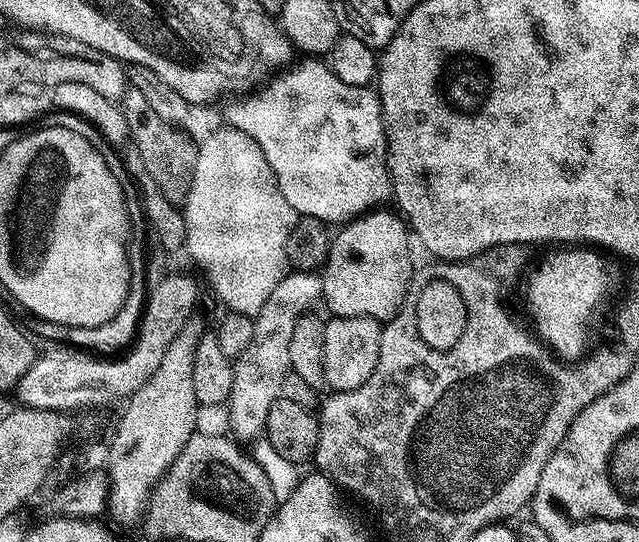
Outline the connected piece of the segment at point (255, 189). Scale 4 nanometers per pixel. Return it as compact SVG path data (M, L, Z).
M219 126L212 132L215 133L204 144L202 142L198 145L199 157L195 163L193 182L191 183L191 189L185 201L185 207L182 209L184 221L187 223L185 252L188 252L199 263L199 268L207 275L207 280L211 283L212 290L228 304L226 307L230 311L239 312L242 316L254 318L259 315L261 306L265 306L269 294L273 294L273 290L277 290L277 286L281 283L285 273L288 271L289 265L287 255L285 254L285 242L289 242L289 230L293 230L297 214L293 210L293 206L289 206L289 202L285 202L285 194L281 194L279 184L275 180L273 170L261 150L261 146L257 146L257 142L253 142L253 138L249 138L249 134L237 130L232 126Z

